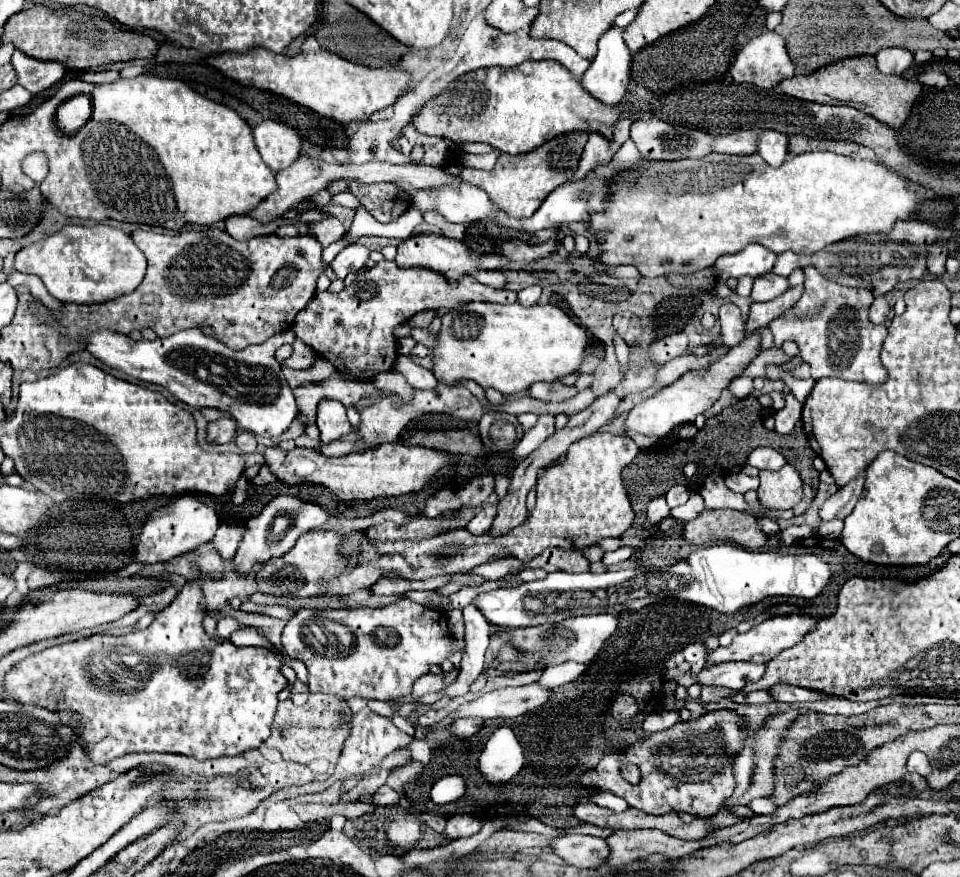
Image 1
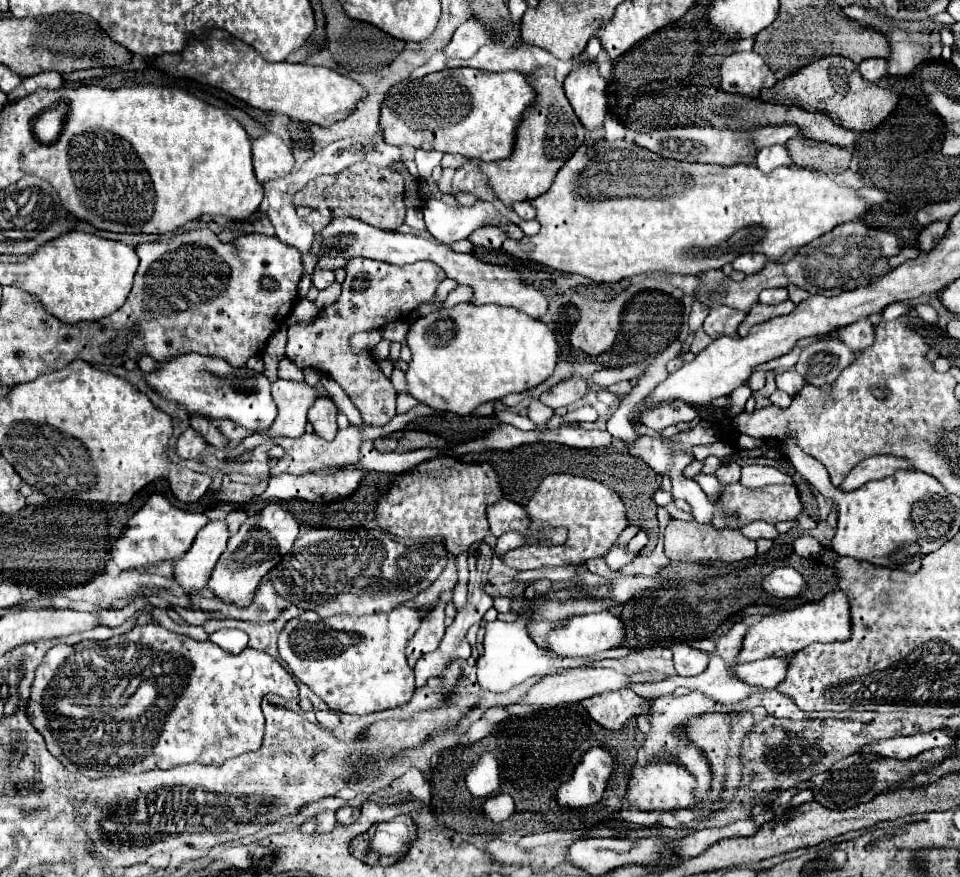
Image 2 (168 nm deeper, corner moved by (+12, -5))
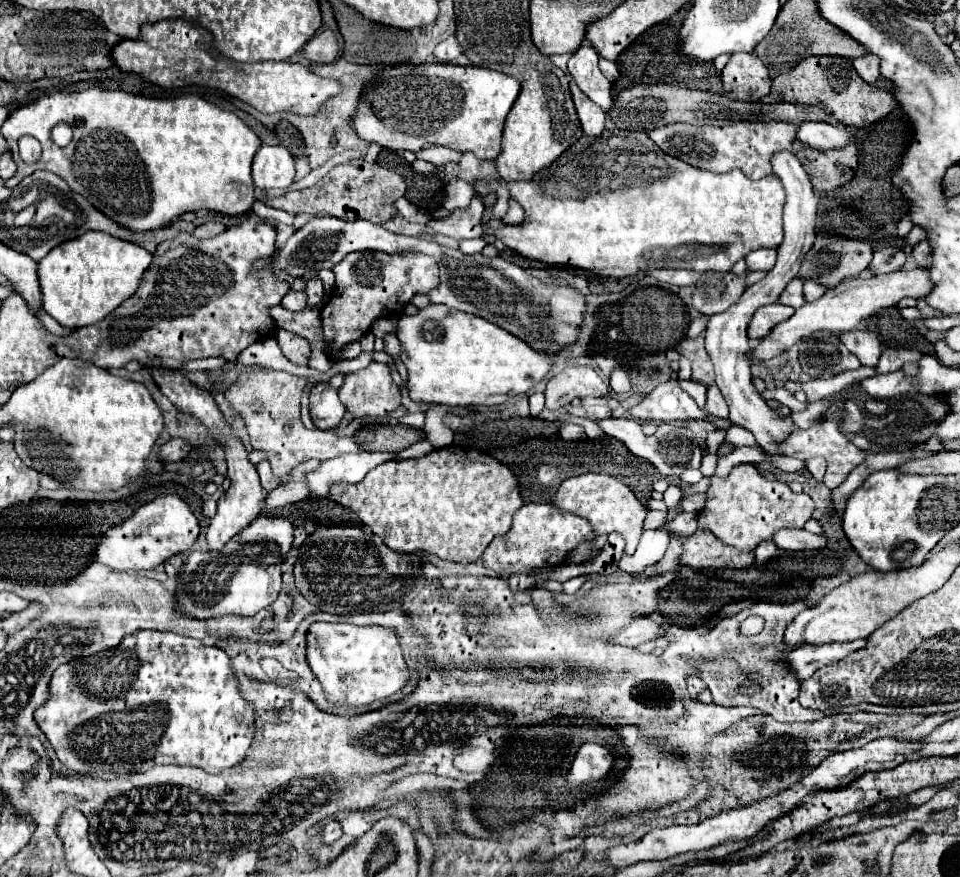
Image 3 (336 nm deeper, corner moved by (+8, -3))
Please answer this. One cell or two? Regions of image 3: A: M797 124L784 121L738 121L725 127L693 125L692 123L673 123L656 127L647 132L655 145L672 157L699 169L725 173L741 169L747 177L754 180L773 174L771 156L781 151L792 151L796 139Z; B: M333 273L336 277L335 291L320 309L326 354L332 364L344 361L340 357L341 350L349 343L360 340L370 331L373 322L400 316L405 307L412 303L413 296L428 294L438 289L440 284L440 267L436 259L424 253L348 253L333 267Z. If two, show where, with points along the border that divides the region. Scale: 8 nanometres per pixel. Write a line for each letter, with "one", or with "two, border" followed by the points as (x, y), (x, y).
A: one
B: one

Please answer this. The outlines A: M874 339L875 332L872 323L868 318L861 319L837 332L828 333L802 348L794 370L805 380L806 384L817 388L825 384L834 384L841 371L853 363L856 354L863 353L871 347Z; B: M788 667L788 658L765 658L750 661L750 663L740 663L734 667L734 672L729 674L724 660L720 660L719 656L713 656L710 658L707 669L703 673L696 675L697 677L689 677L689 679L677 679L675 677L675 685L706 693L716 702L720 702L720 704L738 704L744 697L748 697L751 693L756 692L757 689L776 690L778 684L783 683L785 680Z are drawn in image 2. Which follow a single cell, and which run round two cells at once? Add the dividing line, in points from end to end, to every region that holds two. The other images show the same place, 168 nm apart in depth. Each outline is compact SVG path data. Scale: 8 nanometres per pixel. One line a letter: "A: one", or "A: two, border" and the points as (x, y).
A: two, border (823, 337), (840, 340), (855, 354)
B: two, border (731, 674), (734, 678), (742, 680), (756, 689)

